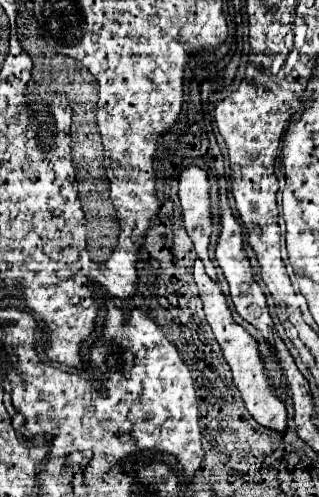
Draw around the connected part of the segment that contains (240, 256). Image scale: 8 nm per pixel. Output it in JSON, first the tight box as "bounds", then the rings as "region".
{"bounds":[216,204,264,318],"region":[[[222,204],[220,208],[220,238],[216,244],[216,262],[230,284],[230,298],[244,318],[244,296],[264,296],[260,284],[254,280],[254,270],[244,252],[242,226],[236,222],[232,210]]]}

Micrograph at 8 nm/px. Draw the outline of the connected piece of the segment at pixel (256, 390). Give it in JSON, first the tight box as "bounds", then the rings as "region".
{"bounds":[194,260,286,432],"region":[[[196,260],[194,264],[194,280],[198,284],[198,290],[200,290],[200,298],[202,298],[202,304],[204,304],[204,312],[206,312],[206,320],[222,348],[222,354],[232,370],[232,376],[234,376],[234,384],[236,388],[240,390],[242,394],[242,400],[248,408],[248,412],[252,414],[252,418],[260,424],[260,426],[266,426],[266,428],[272,428],[272,430],[278,430],[282,432],[286,428],[286,410],[284,410],[284,402],[280,400],[278,396],[278,390],[272,386],[272,380],[266,376],[266,368],[264,368],[264,362],[262,362],[262,354],[258,350],[258,342],[242,328],[234,322],[232,318],[232,312],[226,304],[226,298],[220,290],[220,284],[214,282],[212,278],[208,278],[208,274],[204,272],[204,266],[202,266],[202,260]]]}

